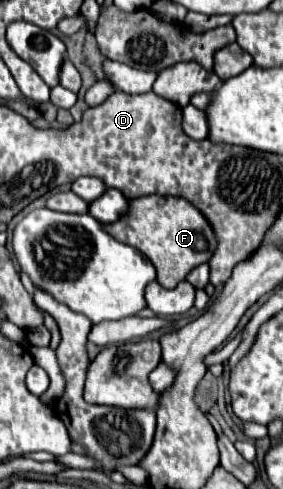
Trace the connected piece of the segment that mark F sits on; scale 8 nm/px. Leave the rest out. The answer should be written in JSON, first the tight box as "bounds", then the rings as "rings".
{"bounds":[104,196,216,288],"rings":[[[142,196],[128,200],[128,216],[104,224],[104,230],[118,242],[138,248],[156,268],[156,282],[164,288],[174,288],[186,278],[186,274],[210,260],[216,250],[216,238],[208,220],[184,198],[172,196]]]}

